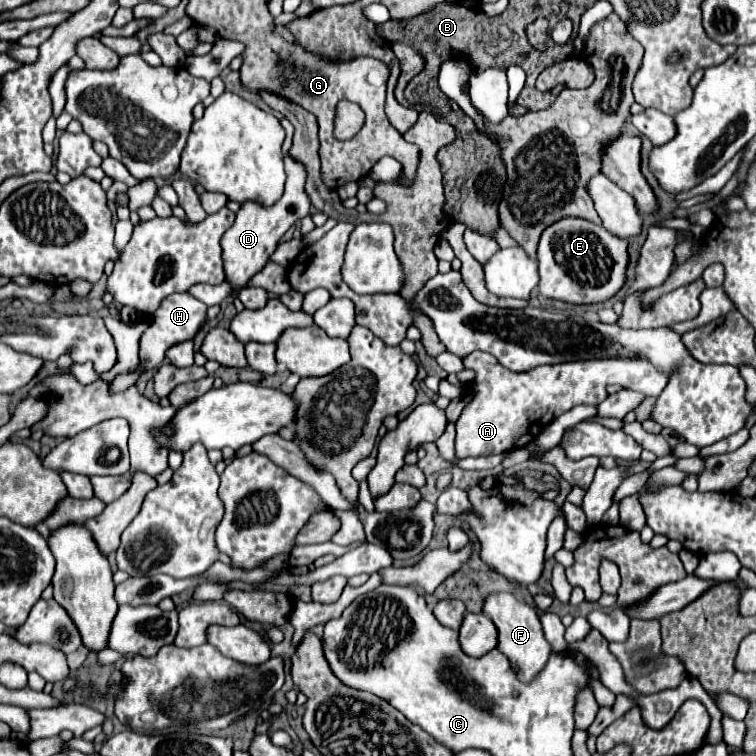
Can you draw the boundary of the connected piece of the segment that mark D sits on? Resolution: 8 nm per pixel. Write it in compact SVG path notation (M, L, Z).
M285 155L283 161L285 161L287 181L285 181L285 191L283 191L281 199L275 201L273 205L263 205L259 201L247 201L245 205L241 205L241 209L237 211L235 223L225 231L225 235L221 239L225 277L235 287L235 293L233 295L237 295L239 289L243 289L245 283L267 265L269 255L277 249L279 239L285 235L285 231L293 223L297 223L299 219L303 219L309 213L311 201L309 201L309 197L305 193L307 171L291 155Z

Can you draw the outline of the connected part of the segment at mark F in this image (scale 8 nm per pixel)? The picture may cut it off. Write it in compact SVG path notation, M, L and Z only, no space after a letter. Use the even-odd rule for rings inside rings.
M497 593L497 595L487 597L487 601L483 605L483 613L487 617L491 617L491 621L497 625L497 631L499 631L497 649L509 659L511 669L515 671L517 679L521 683L531 683L543 671L543 667L547 665L547 661L551 657L551 645L547 643L547 639L543 635L543 627L541 627L535 607L519 601L511 593Z

